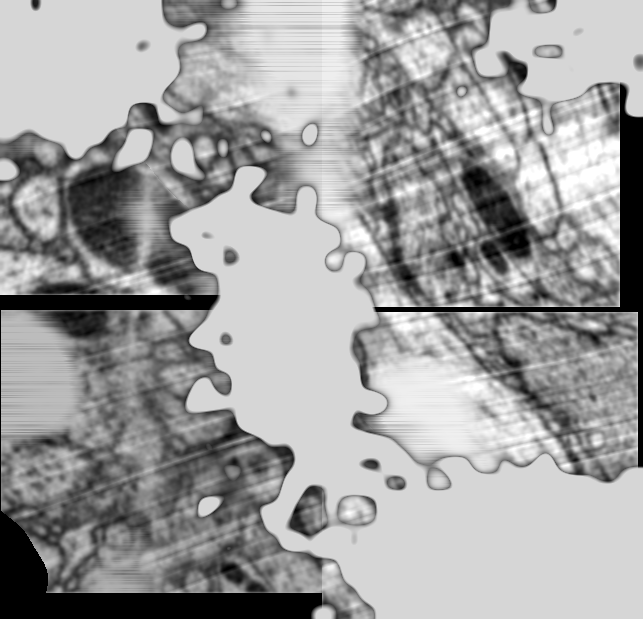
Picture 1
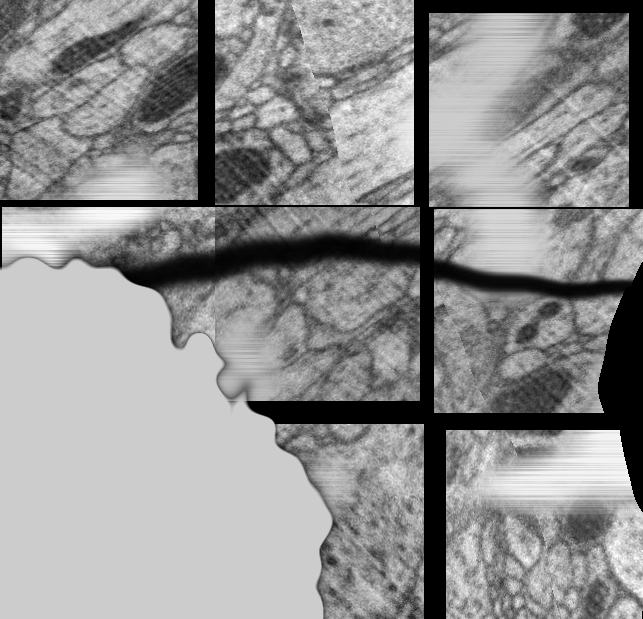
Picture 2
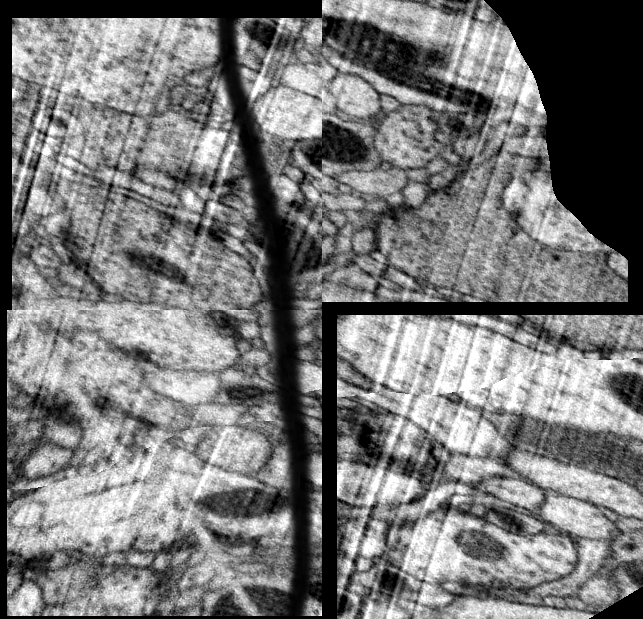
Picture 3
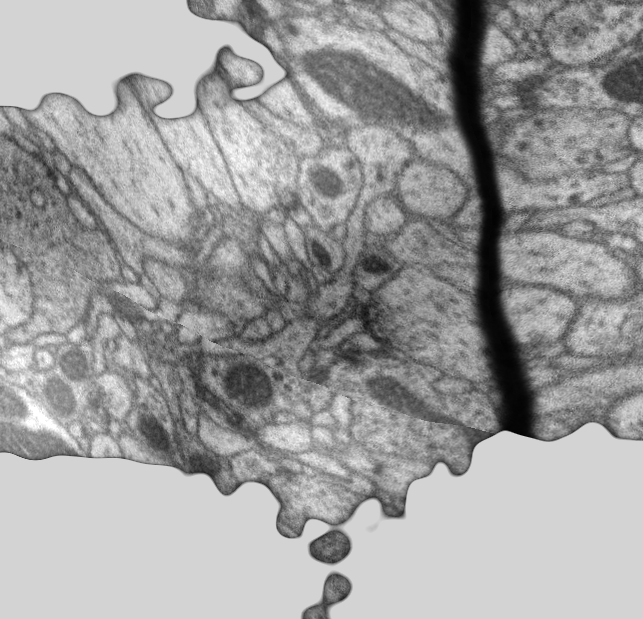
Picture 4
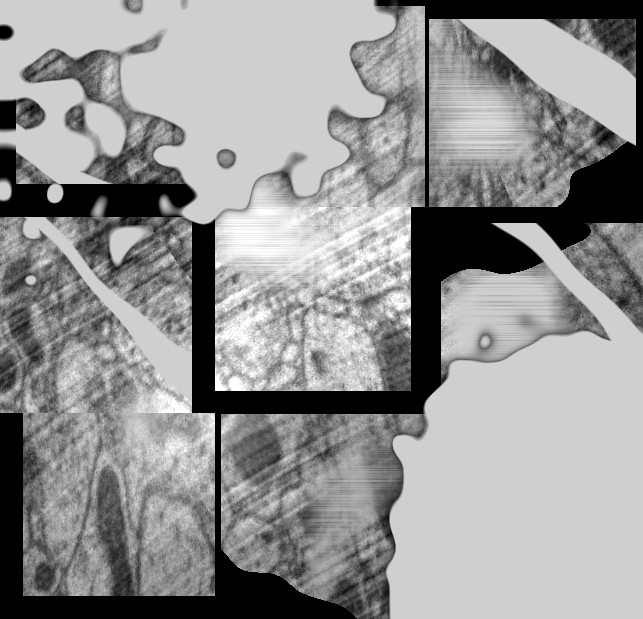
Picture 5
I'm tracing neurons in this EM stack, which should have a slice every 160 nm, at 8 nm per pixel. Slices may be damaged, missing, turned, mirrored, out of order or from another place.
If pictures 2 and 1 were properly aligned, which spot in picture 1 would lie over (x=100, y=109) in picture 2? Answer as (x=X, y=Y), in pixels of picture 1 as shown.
(x=475, y=120)

